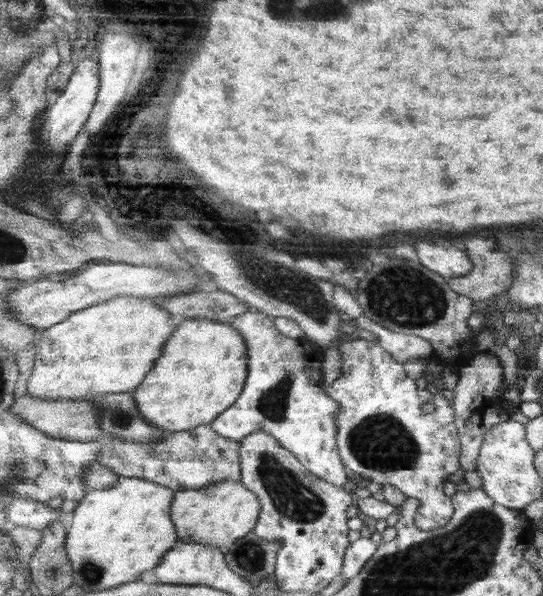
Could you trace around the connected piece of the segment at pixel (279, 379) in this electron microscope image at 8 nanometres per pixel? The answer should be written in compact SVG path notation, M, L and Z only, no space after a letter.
M250 310L237 315L230 324L247 341L249 374L239 401L224 411L211 424L212 428L223 437L240 443L256 431L266 431L285 449L296 454L306 470L342 488L348 475L338 446L340 404L327 394L327 388L322 384L322 348L308 339L284 335L276 327L275 318L267 313Z

